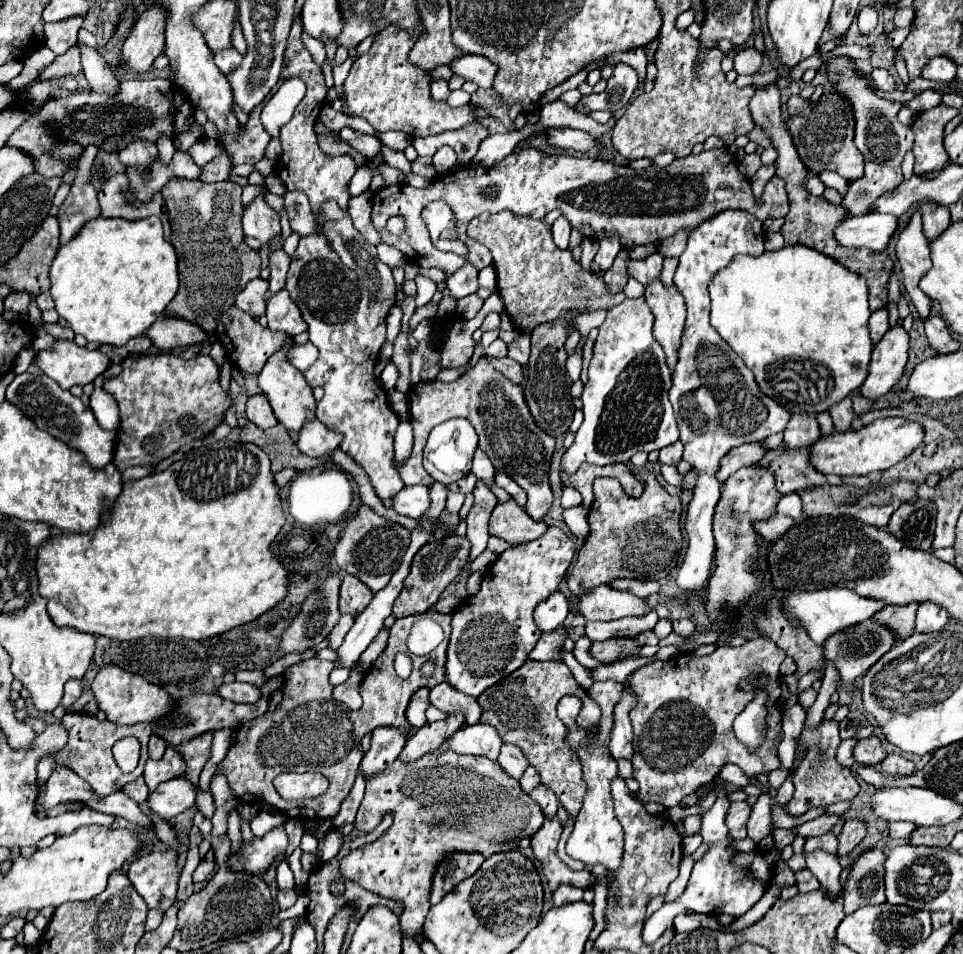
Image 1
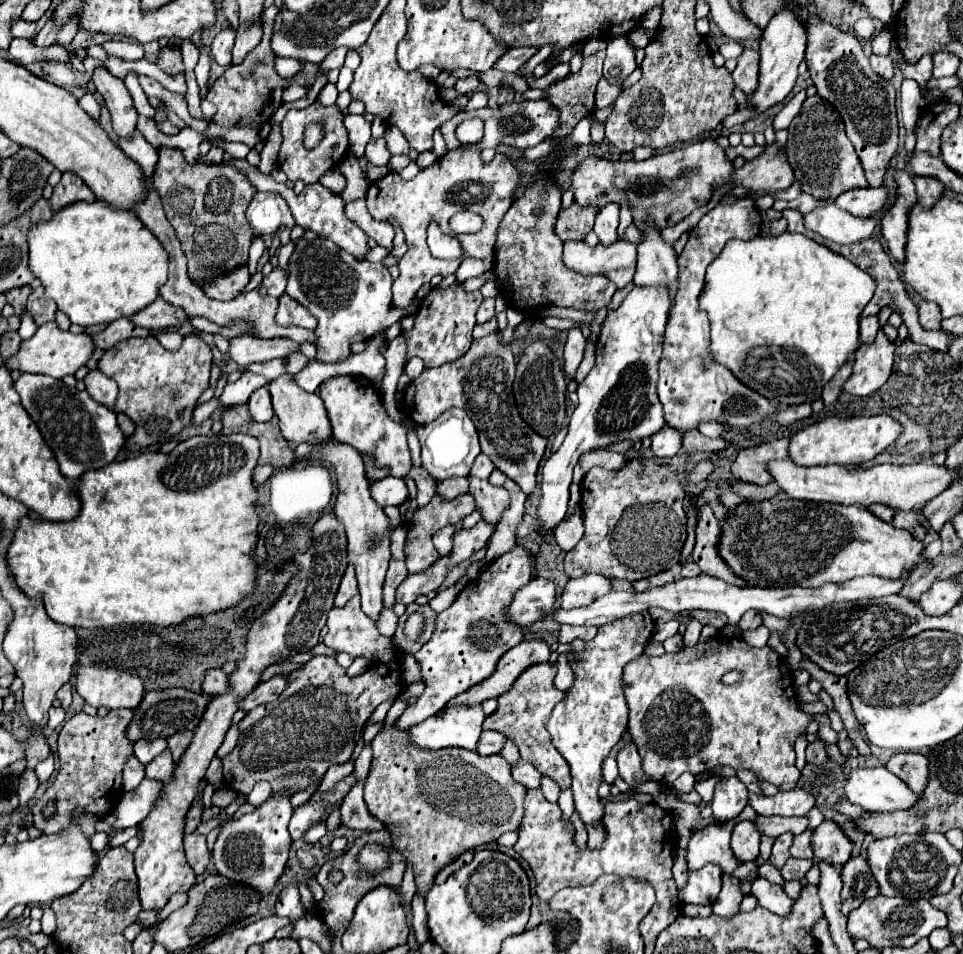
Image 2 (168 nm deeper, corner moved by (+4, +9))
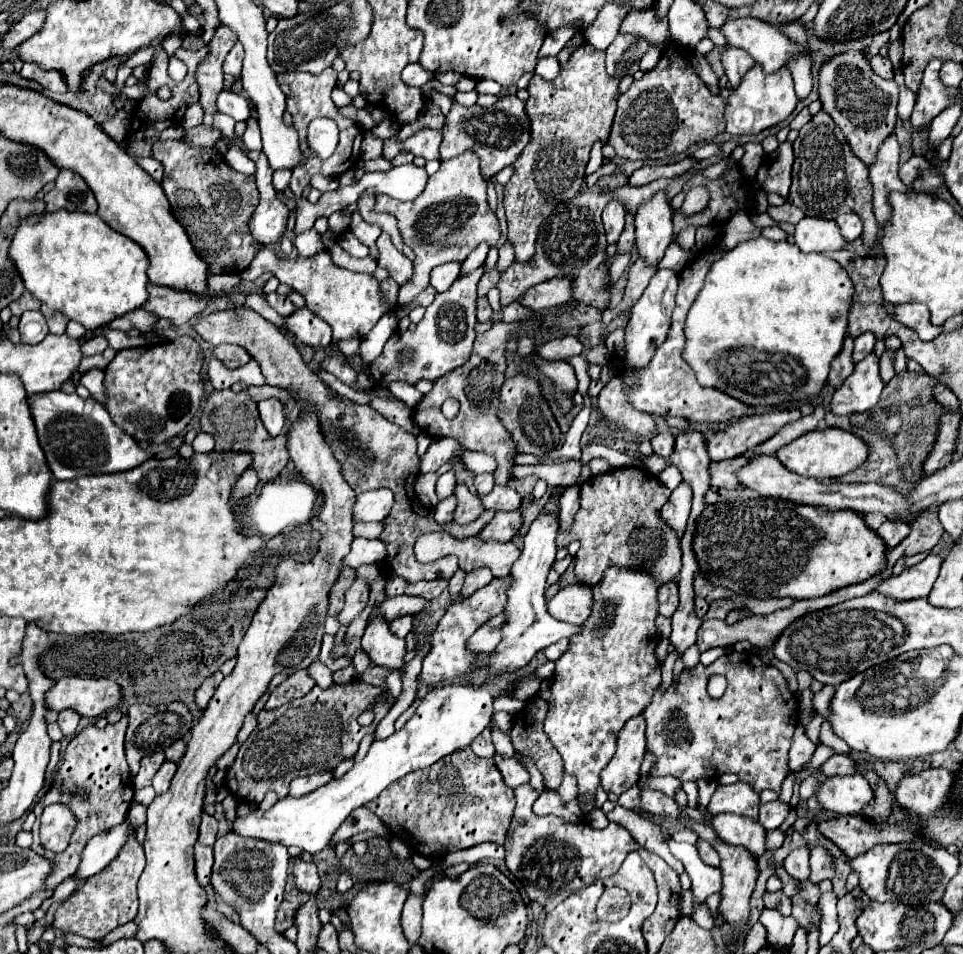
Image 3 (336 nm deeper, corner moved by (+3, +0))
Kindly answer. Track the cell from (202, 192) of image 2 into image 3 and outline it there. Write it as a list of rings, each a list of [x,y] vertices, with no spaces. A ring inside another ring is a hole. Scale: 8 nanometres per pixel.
[[[183,140],[155,142],[151,156],[163,164],[165,174],[161,188],[169,198],[175,220],[185,228],[197,254],[207,260],[209,272],[241,274],[261,248],[247,228],[247,222],[259,204],[255,178],[233,172],[215,148],[197,150]]]

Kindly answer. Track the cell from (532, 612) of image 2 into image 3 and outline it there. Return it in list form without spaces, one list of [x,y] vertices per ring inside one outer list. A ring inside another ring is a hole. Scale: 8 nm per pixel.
[[[501,612],[499,616],[491,618],[487,624],[483,624],[475,636],[471,636],[469,640],[469,648],[473,652],[493,652],[495,646],[499,644],[501,636],[503,636],[503,626],[505,626],[507,618],[505,618],[505,612]]]

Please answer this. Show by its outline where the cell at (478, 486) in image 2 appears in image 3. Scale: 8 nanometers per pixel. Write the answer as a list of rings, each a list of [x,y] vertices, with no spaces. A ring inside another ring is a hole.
[[[459,484],[455,488],[455,496],[457,496],[457,508],[455,508],[455,518],[453,518],[455,522],[469,524],[469,522],[477,520],[481,516],[481,512],[485,512],[481,498],[477,494],[471,494],[465,484]]]

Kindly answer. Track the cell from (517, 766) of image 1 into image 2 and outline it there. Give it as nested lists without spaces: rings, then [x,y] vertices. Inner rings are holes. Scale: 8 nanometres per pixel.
[[[482,731],[482,737],[478,741],[478,753],[480,755],[494,755],[494,753],[500,753],[502,745],[504,745],[506,737],[498,731]]]

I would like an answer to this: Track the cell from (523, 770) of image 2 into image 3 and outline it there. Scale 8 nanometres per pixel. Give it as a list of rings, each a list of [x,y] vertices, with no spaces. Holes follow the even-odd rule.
[[[495,754],[495,764],[501,770],[509,788],[517,788],[519,784],[527,784],[531,780],[527,768],[517,758],[501,758],[499,754]]]

